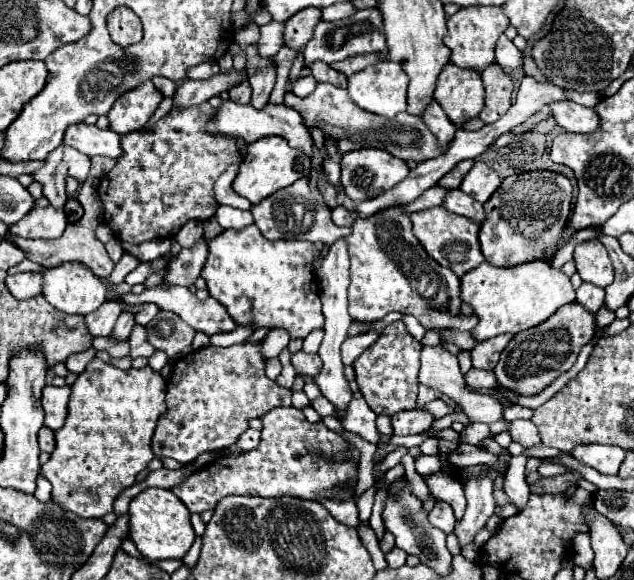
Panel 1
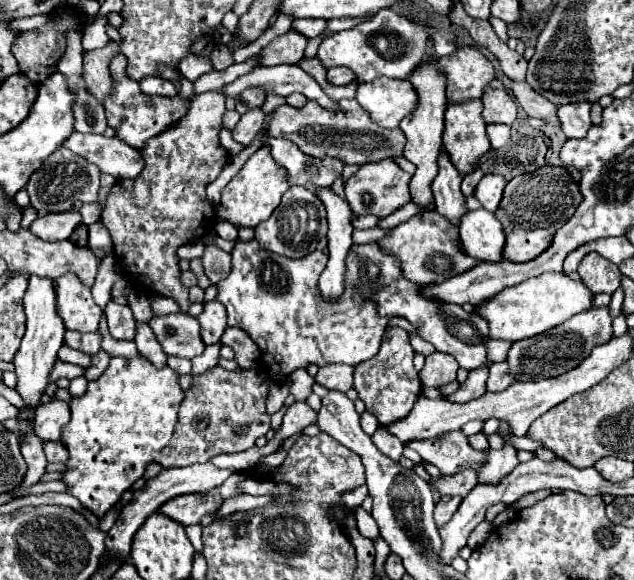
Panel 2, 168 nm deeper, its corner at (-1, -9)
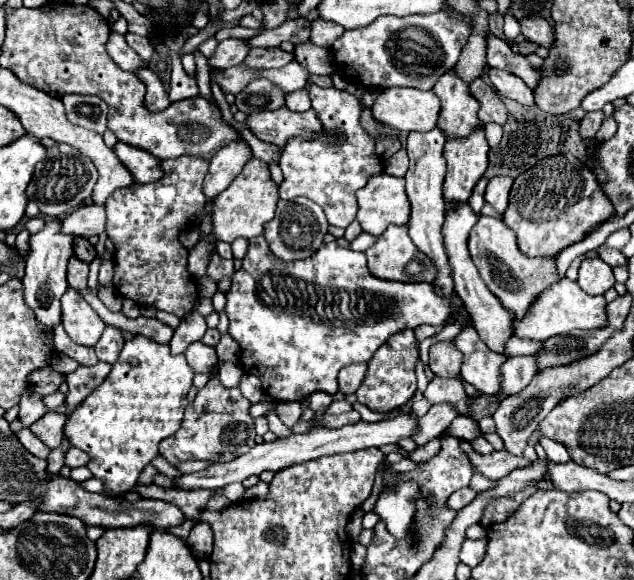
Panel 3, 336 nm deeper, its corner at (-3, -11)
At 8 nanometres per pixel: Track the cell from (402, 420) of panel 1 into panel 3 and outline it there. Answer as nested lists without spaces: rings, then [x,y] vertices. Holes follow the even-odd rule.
[[[460,440],[460,448],[464,448],[464,452],[468,452],[468,460],[472,460],[472,472],[482,474],[482,476],[486,476],[490,480],[498,480],[498,478],[506,476],[508,472],[512,472],[514,468],[530,464],[524,456],[512,456],[512,454],[508,454],[504,450],[482,456],[466,440]]]

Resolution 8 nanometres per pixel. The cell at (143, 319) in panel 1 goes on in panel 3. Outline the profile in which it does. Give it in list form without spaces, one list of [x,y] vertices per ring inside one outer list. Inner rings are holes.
[[[106,326],[104,334],[102,334],[102,338],[96,342],[94,350],[96,350],[96,354],[98,354],[98,358],[100,358],[102,362],[114,364],[116,358],[118,358],[118,354],[120,354],[120,350],[122,350],[122,346],[124,346],[122,330],[116,328],[116,326]]]

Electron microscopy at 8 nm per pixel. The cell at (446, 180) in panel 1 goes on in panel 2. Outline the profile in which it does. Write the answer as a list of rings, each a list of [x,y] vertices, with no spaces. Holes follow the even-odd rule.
[[[476,168],[472,174],[468,174],[464,180],[462,180],[462,194],[464,196],[472,196],[474,194],[474,188],[478,186],[478,182],[482,180],[484,172],[480,168]]]

